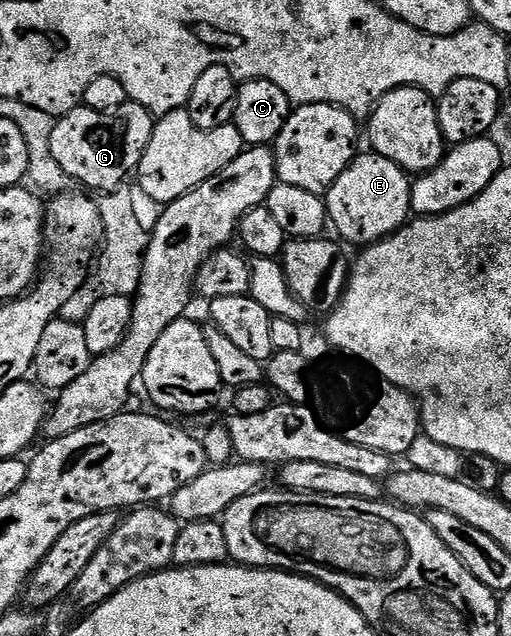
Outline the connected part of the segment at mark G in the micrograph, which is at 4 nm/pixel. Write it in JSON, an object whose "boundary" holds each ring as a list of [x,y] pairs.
{"boundary":[[[132,102],[119,106],[119,110],[100,112],[84,106],[57,120],[51,134],[51,154],[69,176],[70,181],[86,184],[97,194],[120,188],[125,180],[136,173],[139,162],[151,142],[155,117],[143,106]]]}

